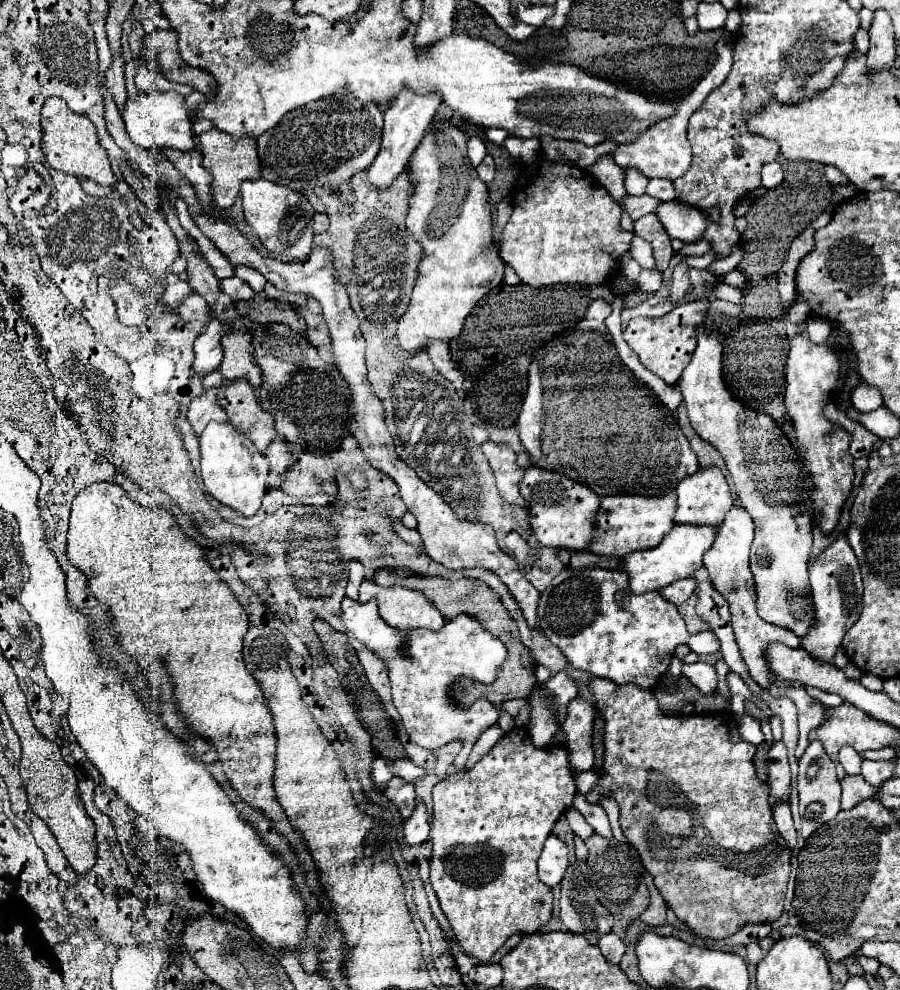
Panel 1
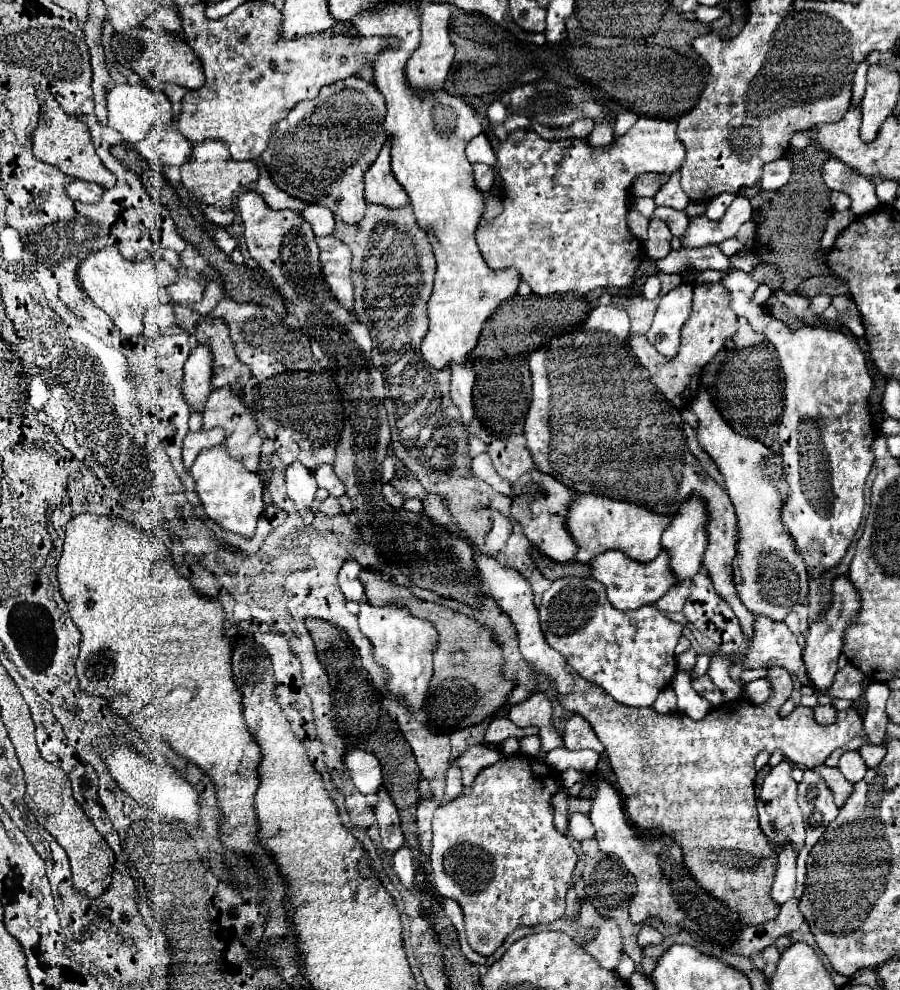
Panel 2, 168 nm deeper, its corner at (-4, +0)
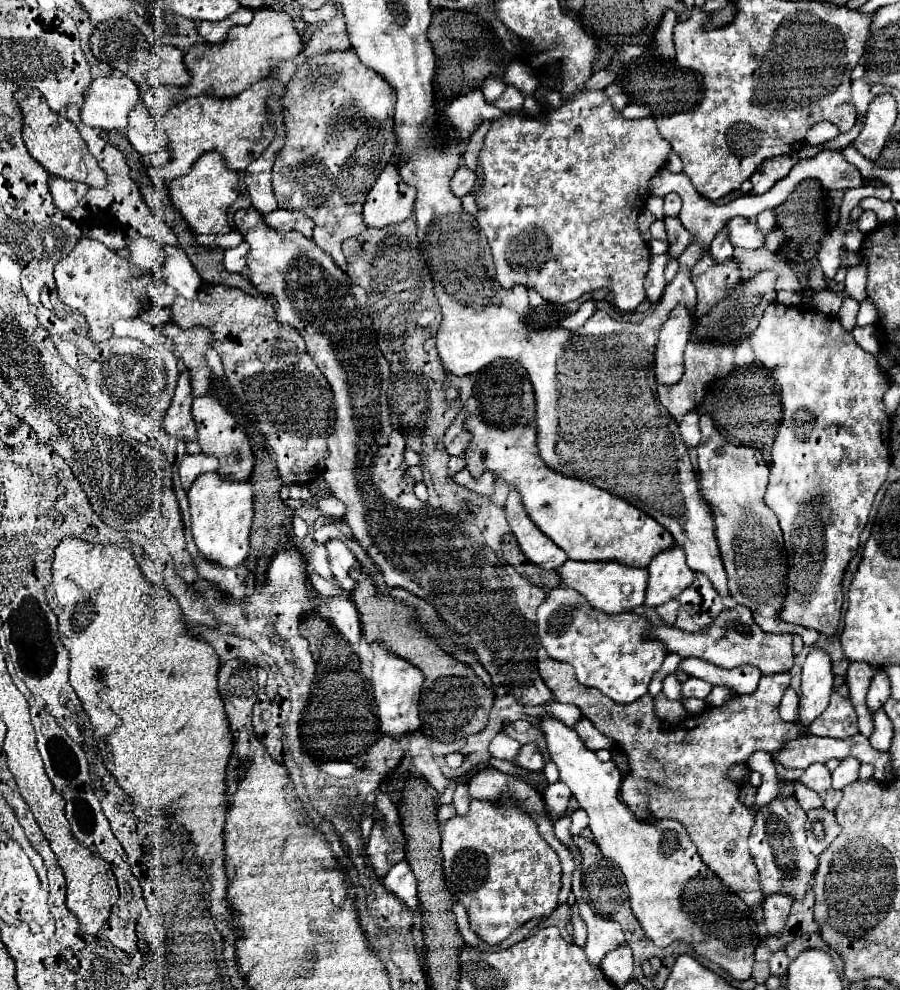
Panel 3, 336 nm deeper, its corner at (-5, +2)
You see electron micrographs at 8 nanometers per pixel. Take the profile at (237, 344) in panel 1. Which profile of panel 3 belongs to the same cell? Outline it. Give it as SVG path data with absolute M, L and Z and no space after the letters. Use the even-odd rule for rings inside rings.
M167 321L161 327L161 333L173 339L177 347L177 357L183 359L185 369L191 371L193 393L197 393L197 397L205 395L211 389L211 379L213 379L213 371L209 369L207 359L205 359L205 353L215 347L213 333L201 325L179 329L179 325L173 321Z

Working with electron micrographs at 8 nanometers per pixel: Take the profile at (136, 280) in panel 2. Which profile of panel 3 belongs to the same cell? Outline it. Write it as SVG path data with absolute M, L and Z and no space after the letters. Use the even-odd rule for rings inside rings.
M81 239L75 249L55 267L59 299L87 317L87 323L91 327L89 337L95 341L107 341L117 319L139 317L141 311L147 309L147 287L153 283L153 279L155 271L131 265L127 257L93 239Z

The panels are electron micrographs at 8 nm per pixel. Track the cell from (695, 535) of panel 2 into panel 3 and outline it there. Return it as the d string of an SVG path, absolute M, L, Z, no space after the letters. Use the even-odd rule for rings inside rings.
M673 545L659 553L649 569L649 585L647 585L647 599L645 605L657 607L665 601L679 597L683 589L687 589L695 577L695 571L689 569L685 561L685 551L679 545Z

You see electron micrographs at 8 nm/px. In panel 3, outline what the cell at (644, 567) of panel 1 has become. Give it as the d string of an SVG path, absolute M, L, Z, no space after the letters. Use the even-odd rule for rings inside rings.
M569 559L557 571L561 573L565 587L577 589L579 593L587 597L587 601L593 607L603 609L605 613L623 613L645 603L647 577L649 577L647 569L629 567L619 561L573 561Z

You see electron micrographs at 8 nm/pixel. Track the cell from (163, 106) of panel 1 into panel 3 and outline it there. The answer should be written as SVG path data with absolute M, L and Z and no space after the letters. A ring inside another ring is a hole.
M97 77L81 105L85 125L99 129L127 129L129 111L141 103L137 85L129 77Z

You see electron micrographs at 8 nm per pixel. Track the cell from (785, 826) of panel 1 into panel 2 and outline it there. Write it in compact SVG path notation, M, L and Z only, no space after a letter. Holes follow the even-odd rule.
M784 847L778 855L778 869L770 897L780 907L788 899L792 899L794 889L796 889L796 853L792 847Z

